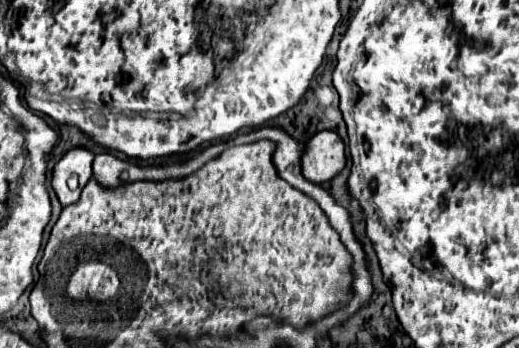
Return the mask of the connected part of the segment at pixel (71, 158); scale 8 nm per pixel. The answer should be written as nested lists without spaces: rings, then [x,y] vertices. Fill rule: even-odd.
[[[78,146],[78,148],[68,150],[62,156],[62,160],[56,164],[54,178],[52,178],[52,188],[54,188],[56,196],[58,196],[58,200],[62,202],[62,206],[74,204],[80,198],[82,188],[86,186],[86,182],[92,176],[92,160],[94,160],[94,154],[90,150]],[[70,176],[78,178],[76,188],[68,186]]]

